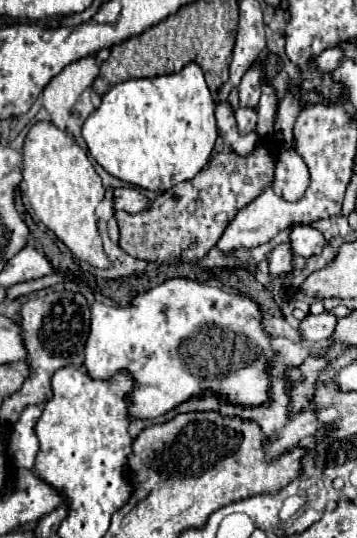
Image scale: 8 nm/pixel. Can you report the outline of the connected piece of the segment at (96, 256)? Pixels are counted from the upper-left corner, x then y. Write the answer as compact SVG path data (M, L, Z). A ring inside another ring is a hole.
M37 121L29 129L23 143L23 179L35 215L71 249L71 253L93 267L109 267L95 217L95 207L101 203L105 189L87 153L75 143L67 129L55 127L51 121Z

